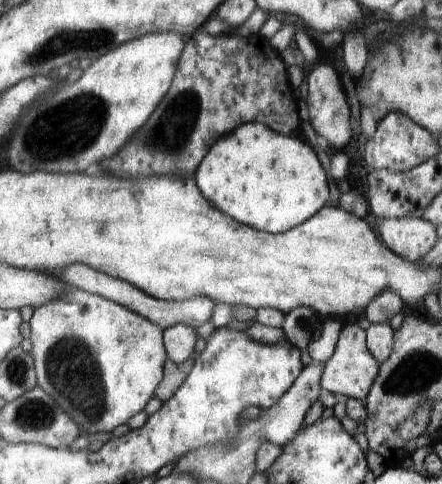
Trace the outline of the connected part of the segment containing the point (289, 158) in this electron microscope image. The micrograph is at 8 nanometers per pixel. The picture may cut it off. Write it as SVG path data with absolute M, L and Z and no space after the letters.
M255 121L221 135L199 163L195 181L221 213L273 234L297 227L330 202L327 174L309 144Z

